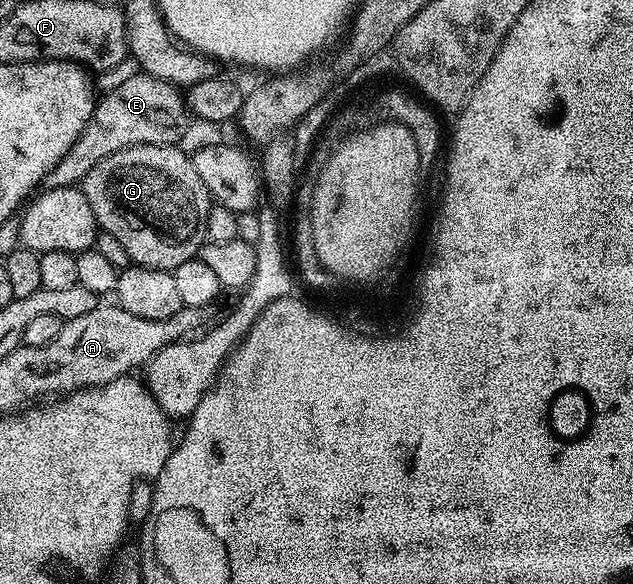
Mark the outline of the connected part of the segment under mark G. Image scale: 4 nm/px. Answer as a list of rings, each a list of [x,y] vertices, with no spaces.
[[[149,143],[127,147],[100,159],[98,165],[94,165],[94,169],[90,169],[90,173],[86,173],[82,180],[84,196],[86,201],[90,201],[90,209],[94,209],[99,230],[103,234],[105,231],[113,235],[117,245],[132,258],[129,260],[137,267],[173,272],[178,265],[182,265],[182,261],[197,258],[208,238],[206,221],[214,200],[206,185],[202,185],[202,177],[198,177],[189,152],[180,149],[176,145],[159,147]]]

